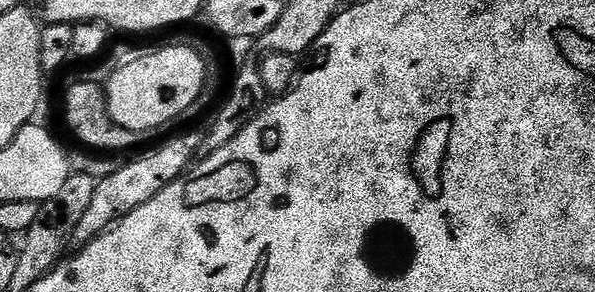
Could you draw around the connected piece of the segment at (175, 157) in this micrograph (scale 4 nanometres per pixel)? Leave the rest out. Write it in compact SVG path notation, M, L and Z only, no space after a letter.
M186 133L176 138L170 137L163 145L134 157L123 163L119 169L111 171L107 177L99 176L89 206L85 208L80 223L76 224L72 241L75 246L81 247L90 241L95 241L101 233L106 232L120 217L127 217L136 207L144 207L148 199L160 195L164 187L181 177L195 160L195 153L199 152L203 143L203 136L198 133Z

